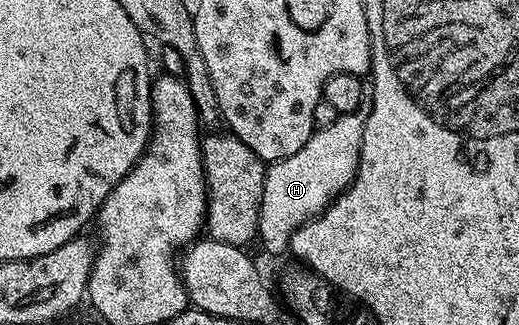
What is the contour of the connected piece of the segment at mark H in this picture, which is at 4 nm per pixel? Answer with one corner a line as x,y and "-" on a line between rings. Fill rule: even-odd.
364,113
339,114
335,124
327,124
322,130
314,129
307,144
303,144
295,156
287,156
266,169
257,238
267,253
284,255
289,237
304,222
326,210
352,184
361,163
364,127

